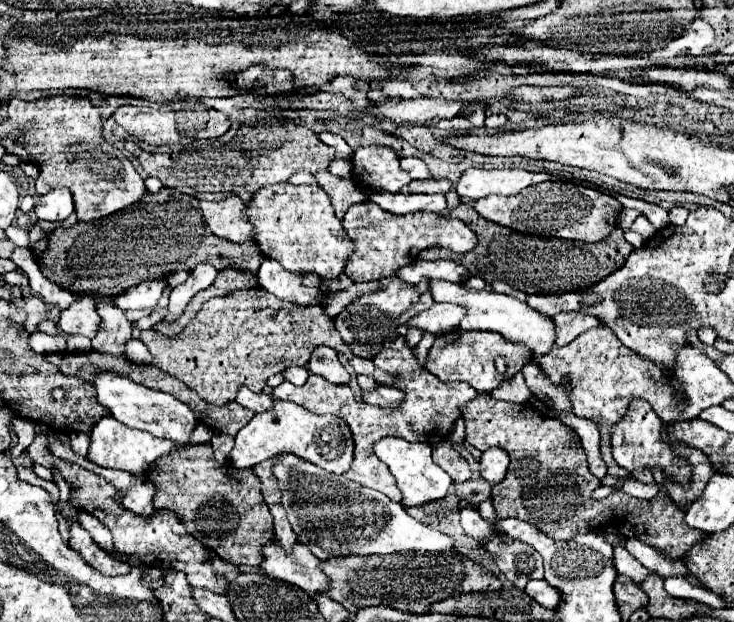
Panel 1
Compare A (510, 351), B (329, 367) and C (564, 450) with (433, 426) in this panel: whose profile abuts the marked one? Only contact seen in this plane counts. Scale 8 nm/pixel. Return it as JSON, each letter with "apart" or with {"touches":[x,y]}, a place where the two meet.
{"A":{"touches":[450,382]},"B":{"touches":[326,380]},"C":{"touches":[467,402]}}

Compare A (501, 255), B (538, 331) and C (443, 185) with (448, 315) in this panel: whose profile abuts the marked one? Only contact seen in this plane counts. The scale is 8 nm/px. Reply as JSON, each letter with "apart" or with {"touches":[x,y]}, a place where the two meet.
{"A":"apart","B":{"touches":[457,304]},"C":"apart"}

